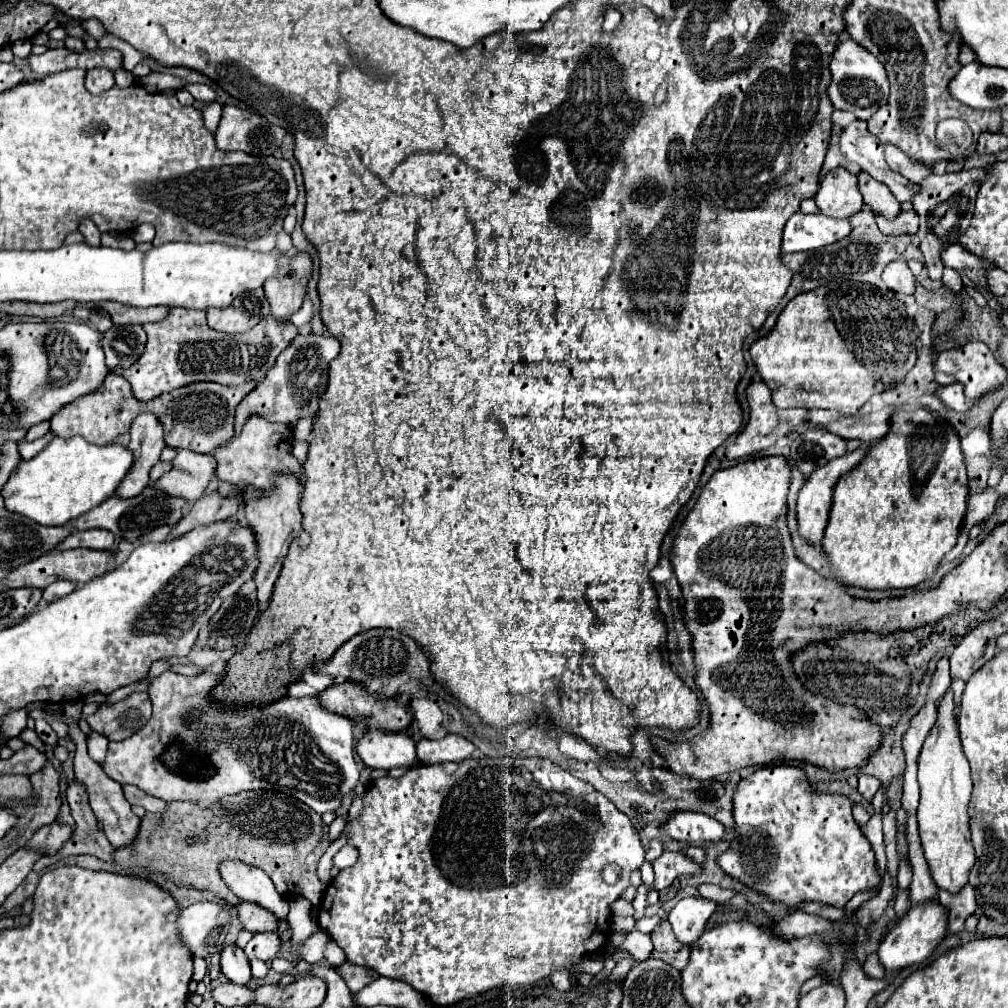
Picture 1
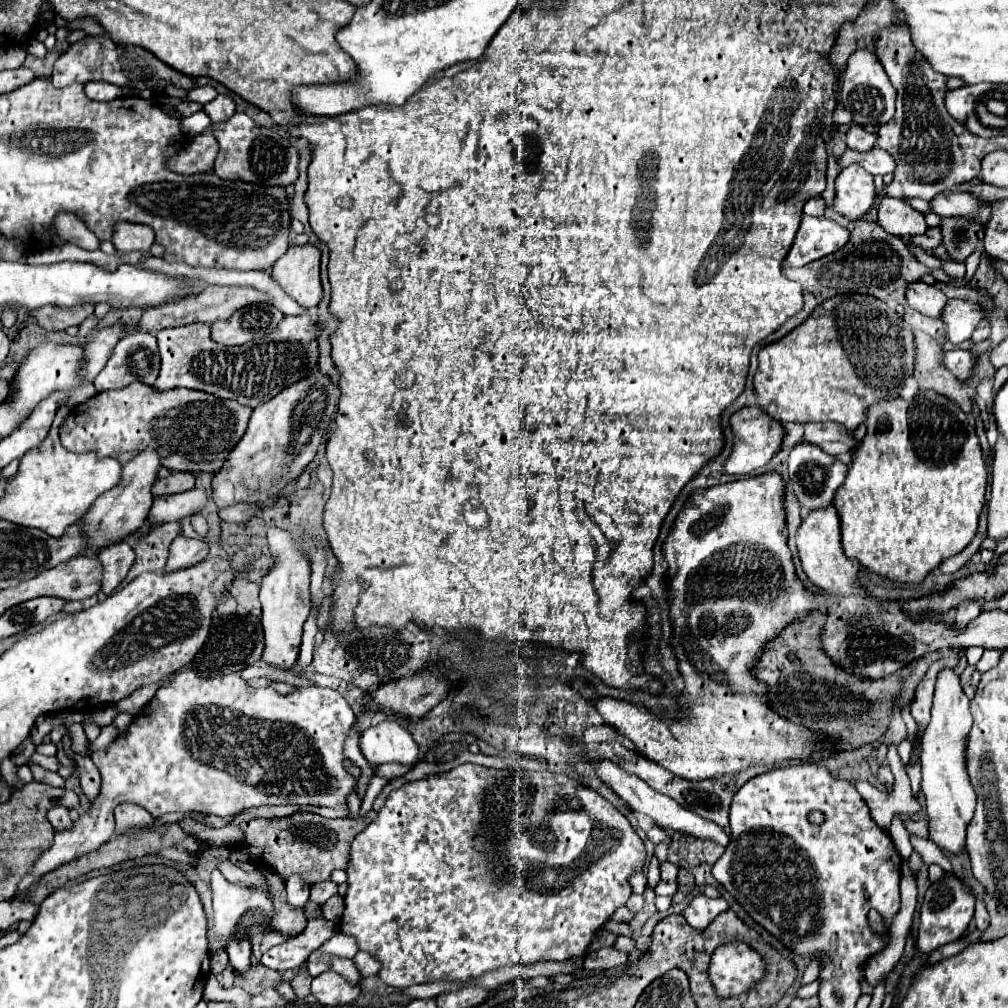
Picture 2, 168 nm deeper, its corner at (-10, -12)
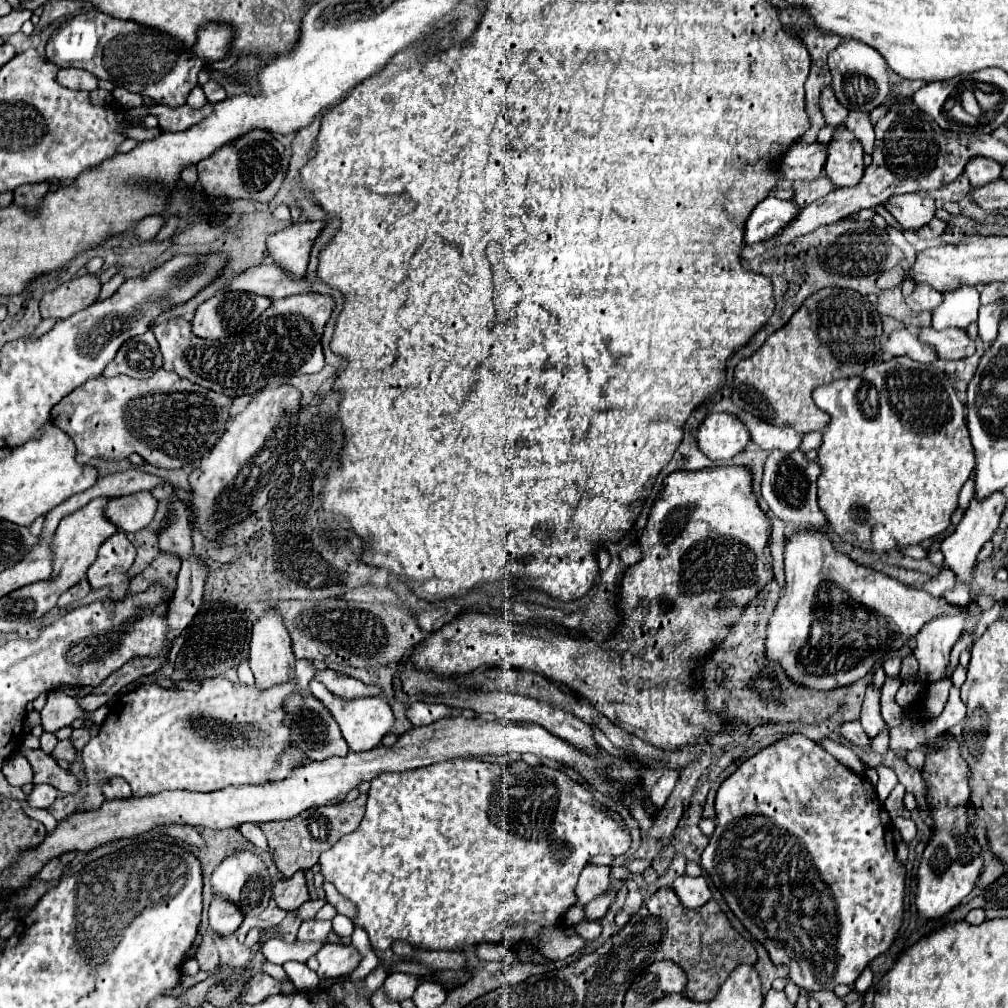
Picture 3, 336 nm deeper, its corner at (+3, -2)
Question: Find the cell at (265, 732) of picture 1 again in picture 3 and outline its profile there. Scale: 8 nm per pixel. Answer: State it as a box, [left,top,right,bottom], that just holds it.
[76,661,316,811]

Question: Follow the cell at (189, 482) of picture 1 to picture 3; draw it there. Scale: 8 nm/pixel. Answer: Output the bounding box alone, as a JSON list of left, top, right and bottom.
[104,491,156,533]

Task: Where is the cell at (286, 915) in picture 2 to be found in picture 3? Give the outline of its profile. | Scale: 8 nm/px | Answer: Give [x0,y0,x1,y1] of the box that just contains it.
[272,871,310,911]

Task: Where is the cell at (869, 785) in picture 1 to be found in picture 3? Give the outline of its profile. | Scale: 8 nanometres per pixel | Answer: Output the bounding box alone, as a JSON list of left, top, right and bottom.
[840,721,870,753]

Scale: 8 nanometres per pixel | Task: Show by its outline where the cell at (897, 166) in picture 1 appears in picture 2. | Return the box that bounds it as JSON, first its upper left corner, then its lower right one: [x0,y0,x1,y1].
[839,147,895,177]

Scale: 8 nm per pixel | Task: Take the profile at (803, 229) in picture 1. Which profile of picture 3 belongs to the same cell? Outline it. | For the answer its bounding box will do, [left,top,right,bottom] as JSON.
[744,197,798,243]

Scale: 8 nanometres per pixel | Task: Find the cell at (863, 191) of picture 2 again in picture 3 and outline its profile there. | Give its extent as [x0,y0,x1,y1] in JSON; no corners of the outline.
[824,127,864,187]

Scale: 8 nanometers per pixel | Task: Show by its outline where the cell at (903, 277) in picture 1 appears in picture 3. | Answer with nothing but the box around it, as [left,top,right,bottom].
[906,287,942,311]

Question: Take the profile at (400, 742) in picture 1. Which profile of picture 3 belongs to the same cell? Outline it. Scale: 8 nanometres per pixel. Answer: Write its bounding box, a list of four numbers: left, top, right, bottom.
[310,679,394,751]

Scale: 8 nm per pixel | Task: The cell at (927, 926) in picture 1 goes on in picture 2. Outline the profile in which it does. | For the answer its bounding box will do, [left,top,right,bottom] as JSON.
[915,875,975,955]

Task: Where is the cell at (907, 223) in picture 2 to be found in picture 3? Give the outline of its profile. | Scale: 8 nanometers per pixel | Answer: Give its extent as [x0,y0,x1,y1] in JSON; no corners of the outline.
[886,195,936,231]

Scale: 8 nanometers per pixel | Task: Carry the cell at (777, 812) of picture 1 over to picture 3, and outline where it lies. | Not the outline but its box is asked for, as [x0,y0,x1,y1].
[702,733,906,991]

